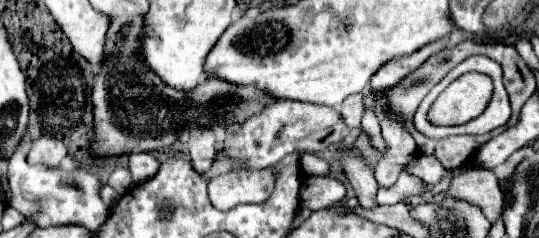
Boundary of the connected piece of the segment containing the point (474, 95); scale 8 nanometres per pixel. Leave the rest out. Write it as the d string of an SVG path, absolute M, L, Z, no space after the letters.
M466 73L450 83L428 111L432 125L464 125L484 113L492 99L492 79L482 73Z

